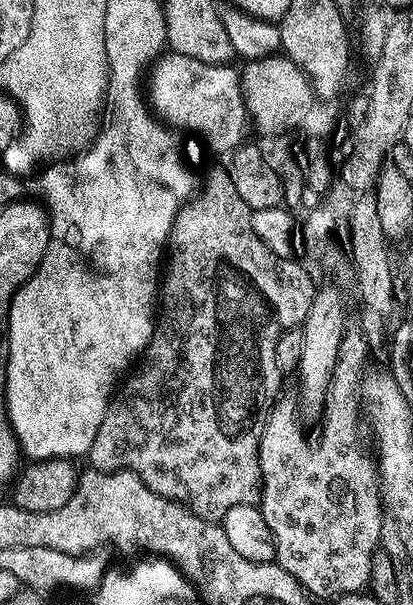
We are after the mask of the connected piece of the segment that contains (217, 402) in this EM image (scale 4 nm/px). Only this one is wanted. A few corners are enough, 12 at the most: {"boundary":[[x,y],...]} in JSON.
{"boundary":[[224,166],[177,216],[87,462],[261,502],[275,341],[315,283]]}

